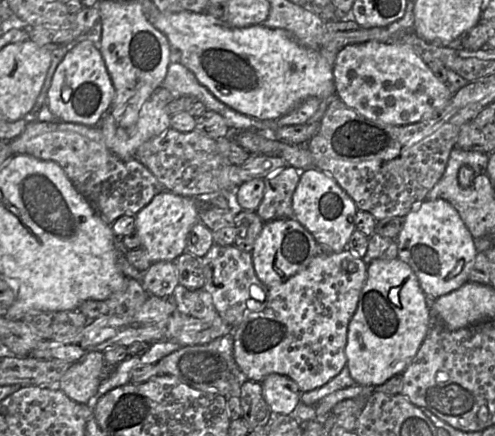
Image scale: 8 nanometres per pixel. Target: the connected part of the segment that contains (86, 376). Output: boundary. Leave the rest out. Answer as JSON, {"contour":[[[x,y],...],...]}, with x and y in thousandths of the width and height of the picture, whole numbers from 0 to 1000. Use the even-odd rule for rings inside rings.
{"contour":[[[188,805],[143,835],[113,885],[141,915],[186,929],[208,872],[210,812]]]}

